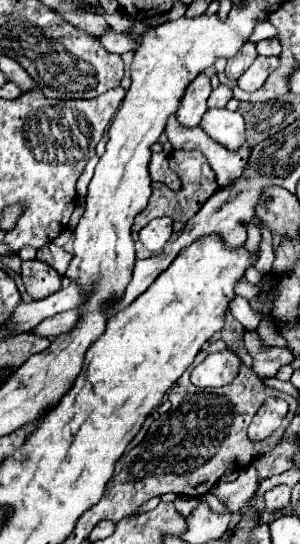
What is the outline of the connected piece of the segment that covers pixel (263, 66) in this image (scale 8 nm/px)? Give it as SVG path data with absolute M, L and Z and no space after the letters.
M257 58L249 70L237 80L239 88L245 92L255 92L263 86L267 76L279 66L279 58Z

